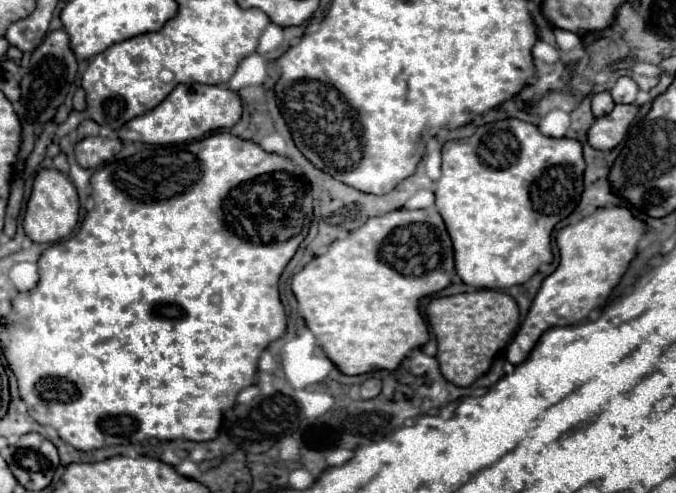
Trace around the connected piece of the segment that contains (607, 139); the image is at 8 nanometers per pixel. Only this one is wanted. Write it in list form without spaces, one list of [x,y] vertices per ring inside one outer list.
[[[615,105],[609,115],[597,117],[595,123],[587,131],[587,143],[593,149],[613,149],[619,145],[629,129],[629,123],[635,119],[635,105]]]

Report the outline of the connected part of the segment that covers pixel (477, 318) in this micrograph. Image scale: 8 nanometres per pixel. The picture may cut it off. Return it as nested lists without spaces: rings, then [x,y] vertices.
[[[489,289],[431,299],[427,305],[427,317],[437,339],[439,369],[447,381],[459,387],[471,385],[491,367],[493,357],[505,349],[519,325],[519,309],[513,297]]]

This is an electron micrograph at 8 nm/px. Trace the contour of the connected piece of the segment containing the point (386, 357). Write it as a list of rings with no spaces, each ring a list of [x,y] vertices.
[[[435,207],[419,211],[391,211],[369,219],[345,239],[329,245],[329,251],[307,263],[291,281],[301,317],[319,341],[325,355],[343,375],[361,375],[377,369],[397,369],[407,353],[429,341],[429,331],[419,313],[419,299],[445,289],[455,273],[453,245]]]

